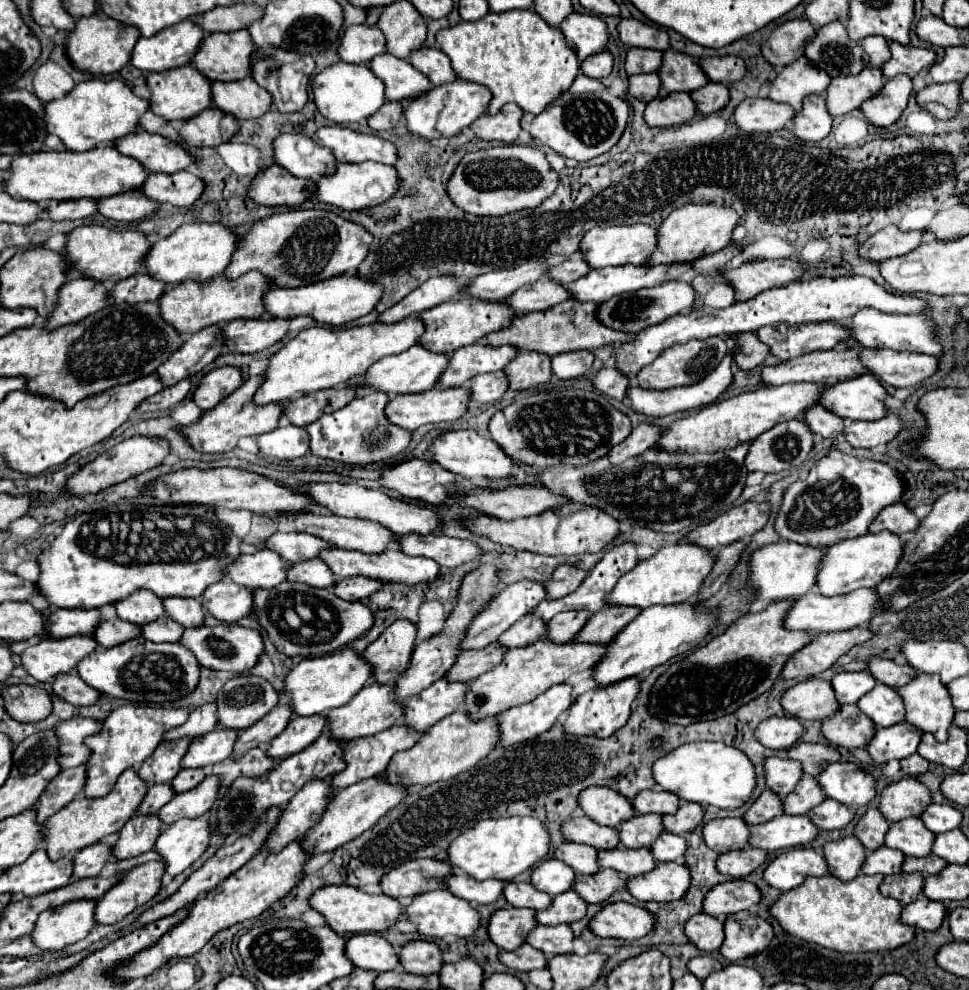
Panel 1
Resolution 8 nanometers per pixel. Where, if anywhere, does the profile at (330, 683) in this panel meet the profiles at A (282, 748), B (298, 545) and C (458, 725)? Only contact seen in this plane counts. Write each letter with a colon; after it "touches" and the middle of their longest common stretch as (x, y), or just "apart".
A: touches (309, 715)
B: apart
C: apart

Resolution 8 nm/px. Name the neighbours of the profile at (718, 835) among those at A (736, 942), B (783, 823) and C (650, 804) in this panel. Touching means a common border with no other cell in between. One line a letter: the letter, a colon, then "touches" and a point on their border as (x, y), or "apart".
A: apart
B: touches (748, 836)
C: apart

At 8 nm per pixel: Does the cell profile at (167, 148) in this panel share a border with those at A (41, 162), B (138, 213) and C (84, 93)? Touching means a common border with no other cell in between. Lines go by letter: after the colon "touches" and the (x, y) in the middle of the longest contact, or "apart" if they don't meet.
A: touches (132, 158)
B: apart
C: touches (126, 134)

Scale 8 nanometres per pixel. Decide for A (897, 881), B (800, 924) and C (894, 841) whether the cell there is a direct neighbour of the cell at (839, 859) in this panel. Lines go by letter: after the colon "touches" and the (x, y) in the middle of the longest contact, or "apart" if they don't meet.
A: apart
B: touches (841, 879)
C: apart

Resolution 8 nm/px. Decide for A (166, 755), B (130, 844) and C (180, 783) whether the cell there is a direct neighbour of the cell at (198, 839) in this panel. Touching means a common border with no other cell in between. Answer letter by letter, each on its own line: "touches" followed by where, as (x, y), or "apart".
A: apart
B: touches (157, 837)
C: apart

